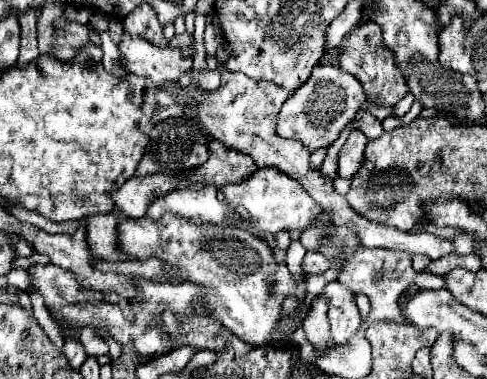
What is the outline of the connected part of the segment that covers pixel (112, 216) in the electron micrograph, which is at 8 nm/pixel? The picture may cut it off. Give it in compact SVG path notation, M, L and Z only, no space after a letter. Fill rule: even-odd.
M113 209L105 215L91 215L87 221L87 239L91 253L105 261L127 261L117 249L117 217L119 209Z

